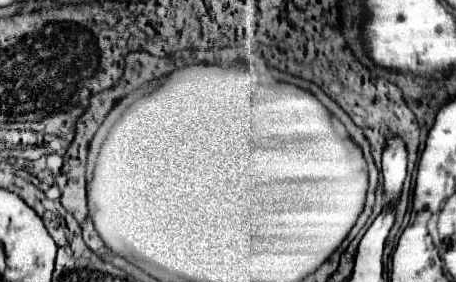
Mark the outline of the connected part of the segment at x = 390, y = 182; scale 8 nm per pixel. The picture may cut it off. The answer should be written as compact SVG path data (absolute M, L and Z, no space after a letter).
M388 138L382 154L382 176L384 176L384 206L396 206L400 200L400 190L406 178L406 146L402 146L402 138Z

